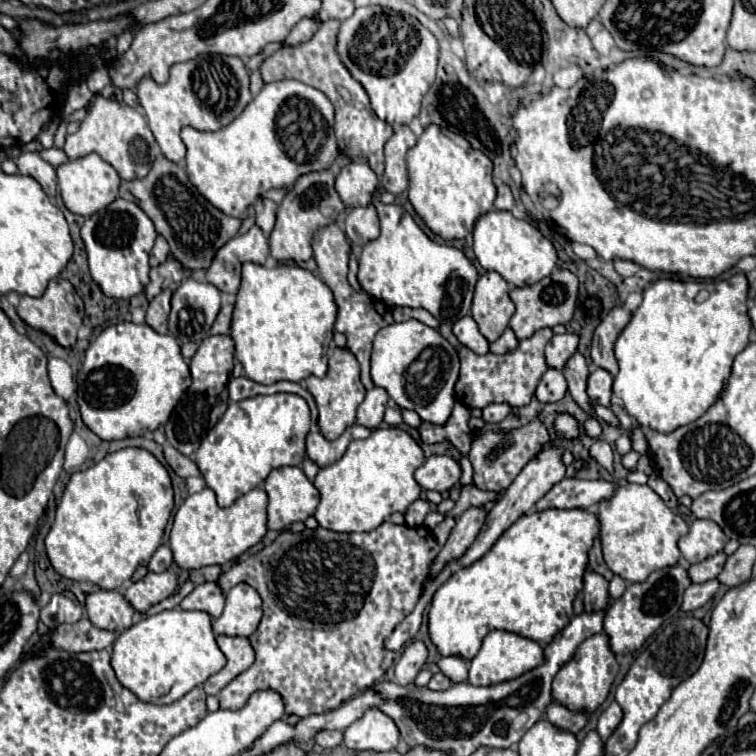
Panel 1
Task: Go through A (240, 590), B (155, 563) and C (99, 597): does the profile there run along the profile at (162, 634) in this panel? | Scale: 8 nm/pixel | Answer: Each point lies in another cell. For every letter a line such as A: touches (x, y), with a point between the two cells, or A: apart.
A: touches (212, 628)
B: apart
C: touches (126, 629)

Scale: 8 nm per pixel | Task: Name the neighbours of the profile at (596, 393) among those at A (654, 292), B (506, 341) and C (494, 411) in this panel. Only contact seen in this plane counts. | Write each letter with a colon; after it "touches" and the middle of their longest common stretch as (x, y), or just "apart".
A: touches (612, 385)
B: apart
C: apart

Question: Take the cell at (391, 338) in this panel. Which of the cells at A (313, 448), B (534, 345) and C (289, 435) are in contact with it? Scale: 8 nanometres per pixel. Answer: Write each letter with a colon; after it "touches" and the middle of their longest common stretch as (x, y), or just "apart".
A: apart
B: touches (458, 376)
C: apart

